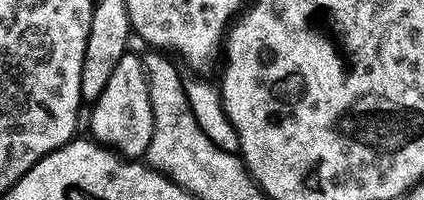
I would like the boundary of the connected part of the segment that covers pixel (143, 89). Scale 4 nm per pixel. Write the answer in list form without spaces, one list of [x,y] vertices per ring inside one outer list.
[[[127,53],[115,65],[115,73],[111,73],[111,81],[107,81],[107,89],[99,93],[97,100],[91,104],[89,127],[92,138],[96,142],[114,150],[122,157],[141,157],[151,145],[153,132],[153,114],[151,113],[151,97],[149,96],[149,79],[141,64],[141,55]]]

